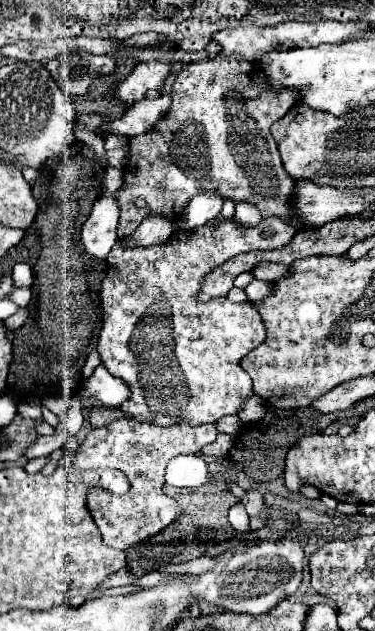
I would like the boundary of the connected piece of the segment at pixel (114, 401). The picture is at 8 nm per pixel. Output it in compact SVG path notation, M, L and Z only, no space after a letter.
M101 364L93 370L91 378L83 384L81 390L81 402L85 408L89 408L89 400L99 400L107 408L121 408L121 404L129 398L129 386L121 378L109 374Z

